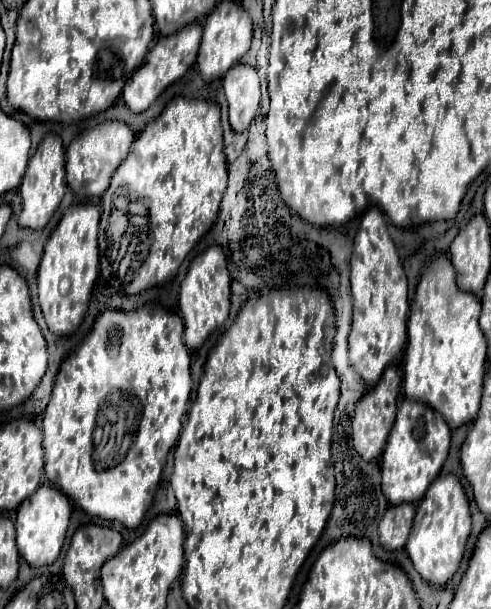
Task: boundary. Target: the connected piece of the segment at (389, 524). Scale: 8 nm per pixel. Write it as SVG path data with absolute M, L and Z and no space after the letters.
M397 505L389 507L379 523L379 541L387 551L403 549L411 531L411 523L415 517L415 505Z

